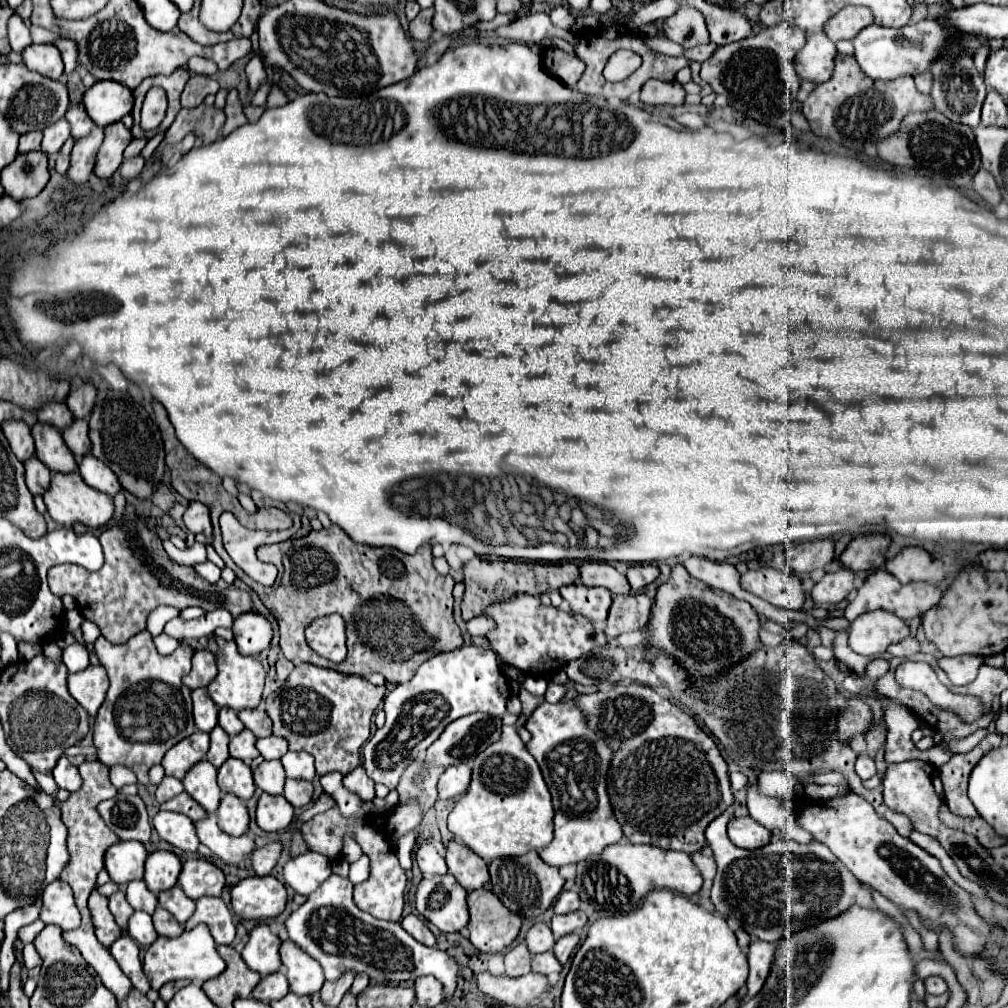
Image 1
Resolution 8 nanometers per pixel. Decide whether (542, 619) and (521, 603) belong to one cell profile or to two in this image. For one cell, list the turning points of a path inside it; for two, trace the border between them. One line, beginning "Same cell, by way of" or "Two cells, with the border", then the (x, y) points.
Same cell, by way of (527, 619)

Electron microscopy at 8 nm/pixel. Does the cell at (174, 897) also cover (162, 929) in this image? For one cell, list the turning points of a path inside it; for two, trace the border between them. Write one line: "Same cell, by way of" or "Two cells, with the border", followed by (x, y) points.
Two cells, with the border (158, 905), (165, 908), (183, 925)

